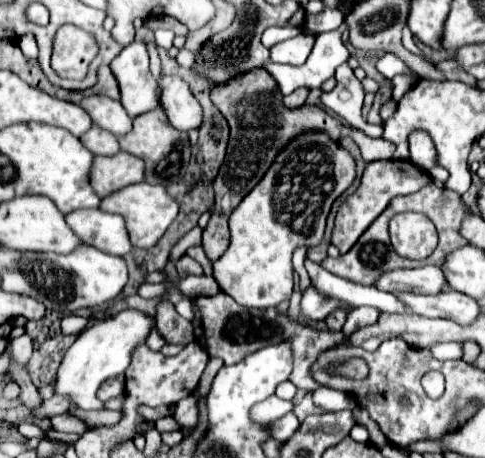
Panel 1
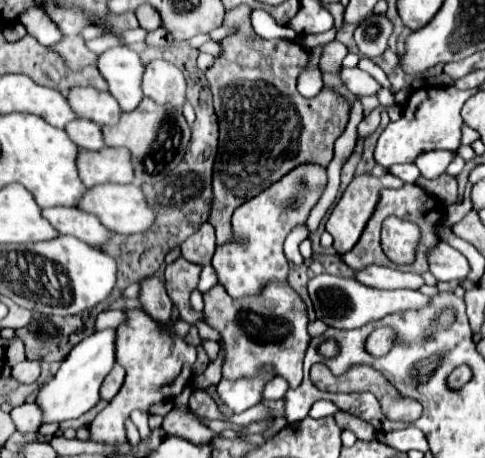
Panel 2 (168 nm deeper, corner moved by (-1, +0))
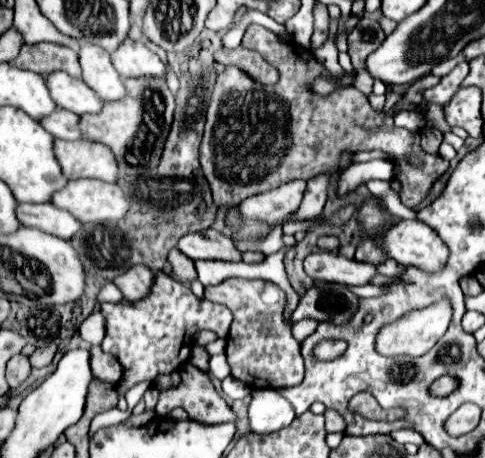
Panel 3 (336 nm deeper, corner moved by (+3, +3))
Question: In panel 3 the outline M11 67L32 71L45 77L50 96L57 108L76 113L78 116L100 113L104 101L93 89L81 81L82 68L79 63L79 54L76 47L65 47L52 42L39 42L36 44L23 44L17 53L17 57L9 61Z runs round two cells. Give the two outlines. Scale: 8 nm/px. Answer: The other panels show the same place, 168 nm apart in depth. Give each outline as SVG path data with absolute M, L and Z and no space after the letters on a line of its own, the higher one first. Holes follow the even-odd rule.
M52 42L23 44L17 57L9 61L11 67L25 69L46 77L50 73L66 72L81 79L82 68L76 47L65 47Z
M55 72L46 76L45 81L57 108L78 116L100 113L103 109L104 101L81 79L66 72Z

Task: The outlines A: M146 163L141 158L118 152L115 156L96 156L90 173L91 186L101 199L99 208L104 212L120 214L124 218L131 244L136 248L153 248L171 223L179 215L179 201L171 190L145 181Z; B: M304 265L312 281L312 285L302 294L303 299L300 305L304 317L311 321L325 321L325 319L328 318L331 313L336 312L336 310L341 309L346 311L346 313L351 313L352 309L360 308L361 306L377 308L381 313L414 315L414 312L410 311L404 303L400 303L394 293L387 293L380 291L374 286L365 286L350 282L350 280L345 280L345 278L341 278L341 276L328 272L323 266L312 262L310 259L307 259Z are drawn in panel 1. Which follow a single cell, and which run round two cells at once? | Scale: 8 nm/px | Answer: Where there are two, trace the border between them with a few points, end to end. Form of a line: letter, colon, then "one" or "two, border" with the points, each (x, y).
A: two, border (143, 181), (121, 187), (102, 198)
B: two, border (312, 285), (325, 296), (342, 300), (352, 308)

